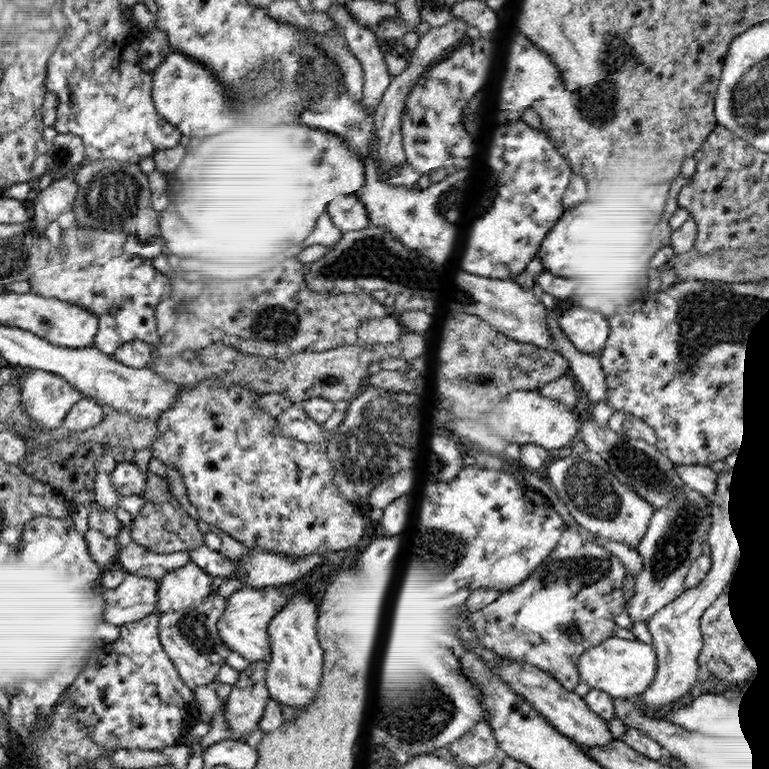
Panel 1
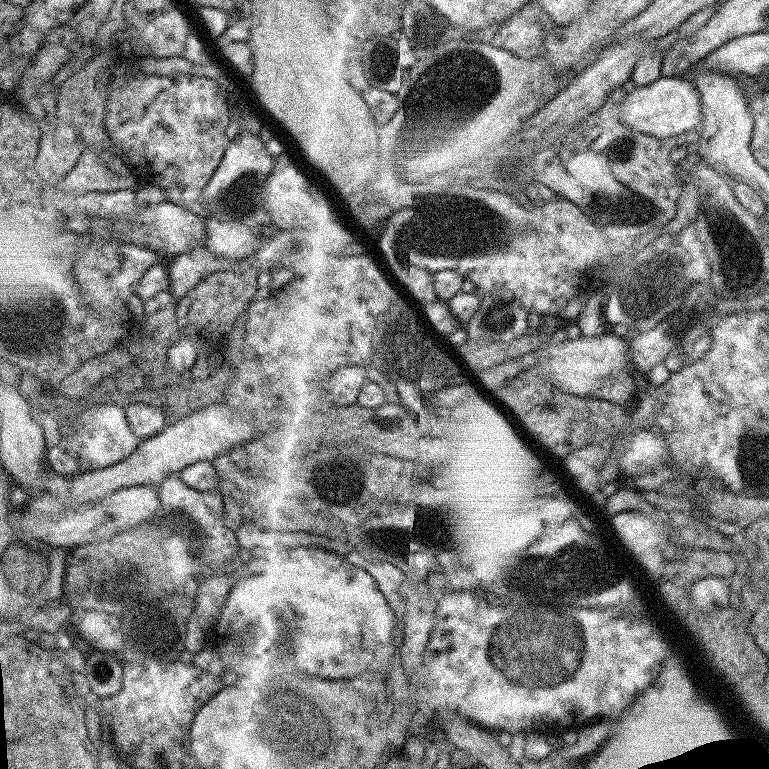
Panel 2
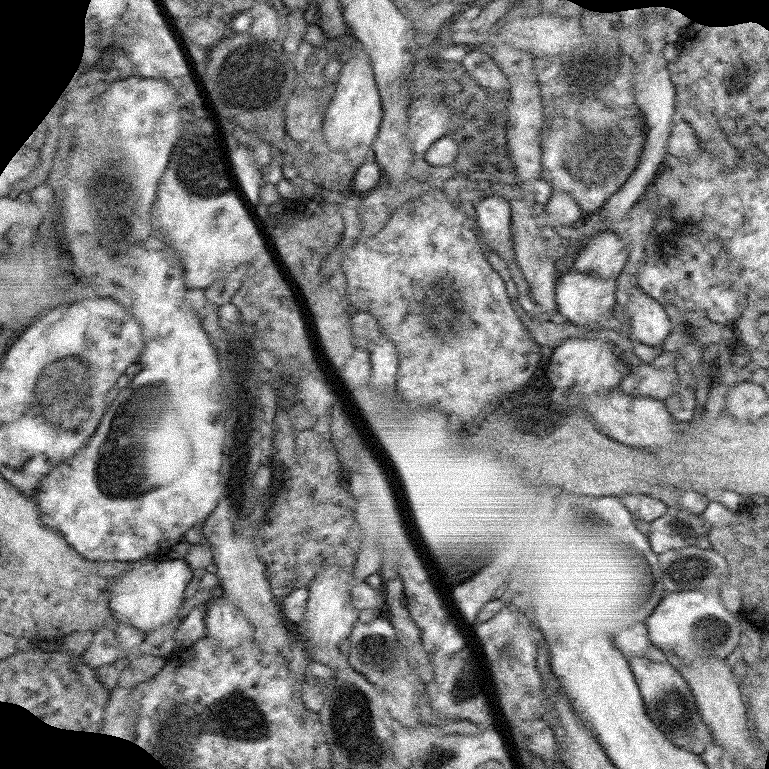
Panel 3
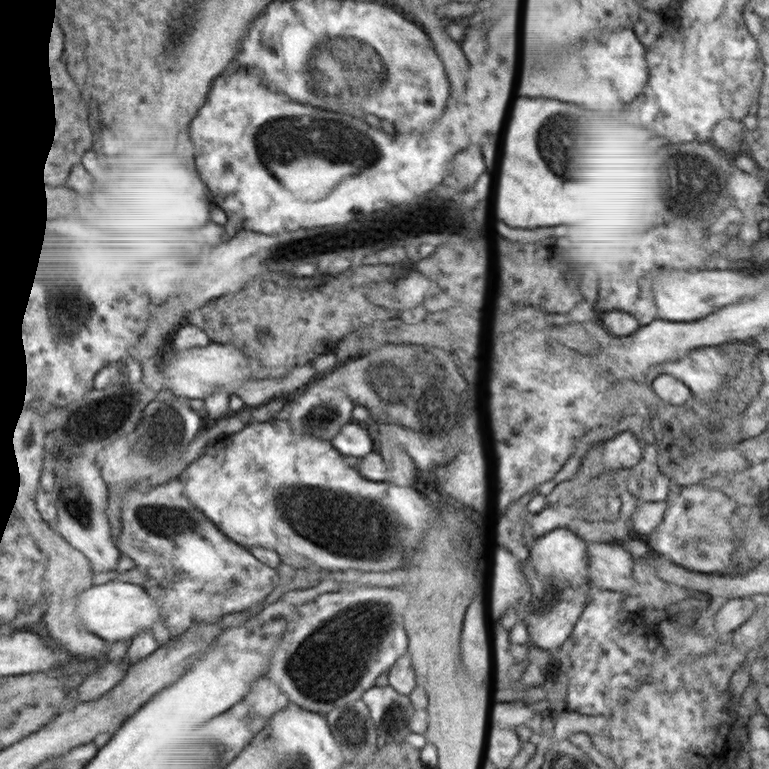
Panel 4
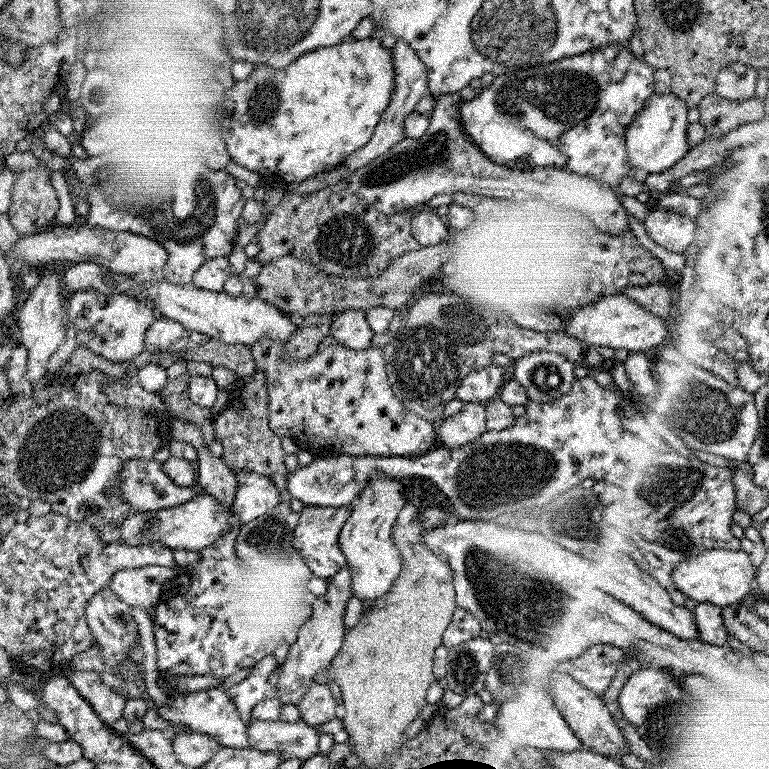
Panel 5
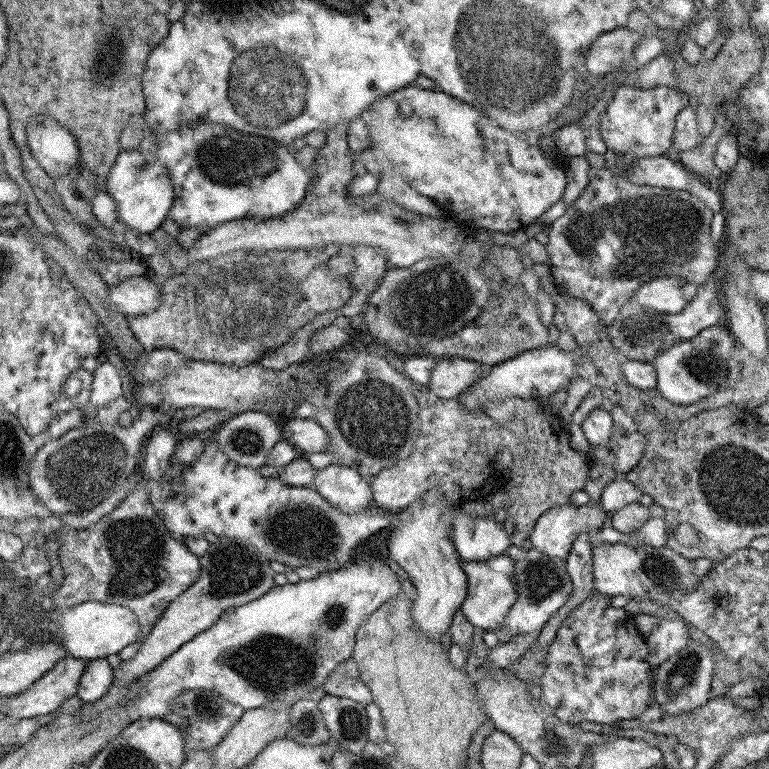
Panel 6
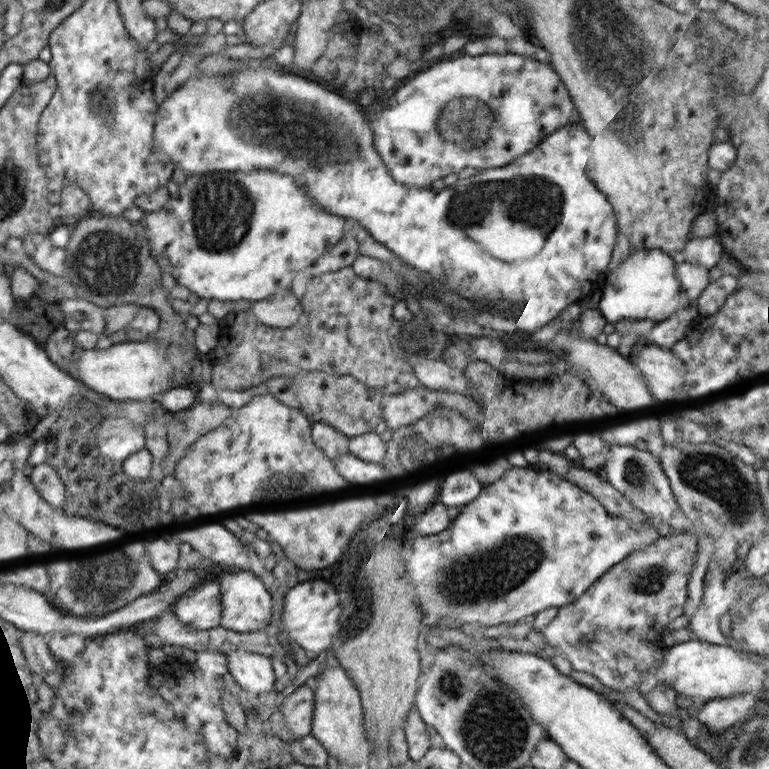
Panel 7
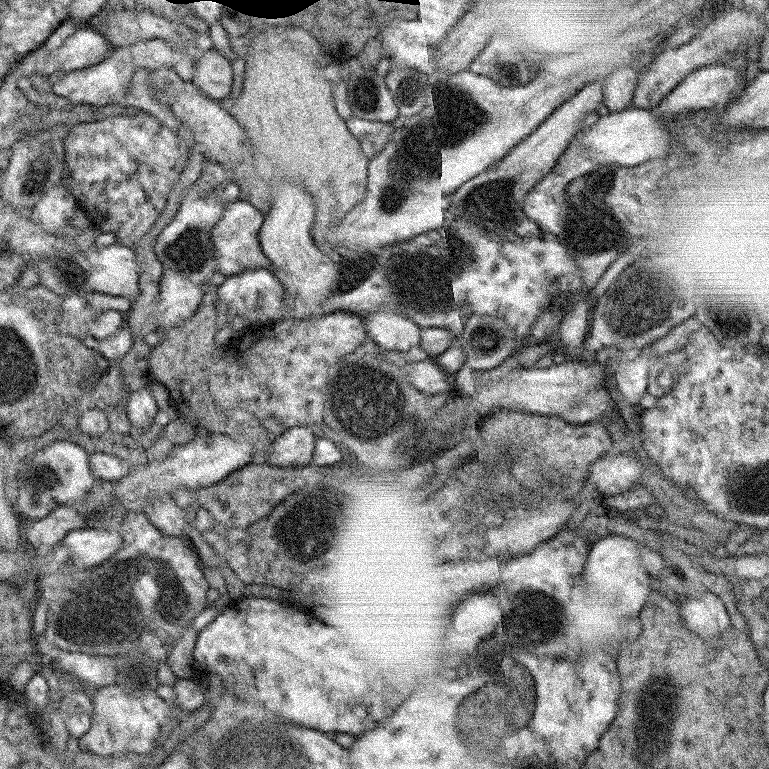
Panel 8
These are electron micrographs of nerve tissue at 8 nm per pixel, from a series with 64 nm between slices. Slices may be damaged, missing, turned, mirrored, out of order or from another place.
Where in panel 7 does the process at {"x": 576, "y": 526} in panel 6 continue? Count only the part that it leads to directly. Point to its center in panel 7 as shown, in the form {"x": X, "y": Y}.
{"x": 246, "y": 606}

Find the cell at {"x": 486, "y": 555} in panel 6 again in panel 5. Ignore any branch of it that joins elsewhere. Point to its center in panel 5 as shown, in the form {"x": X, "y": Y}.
{"x": 591, "y": 433}

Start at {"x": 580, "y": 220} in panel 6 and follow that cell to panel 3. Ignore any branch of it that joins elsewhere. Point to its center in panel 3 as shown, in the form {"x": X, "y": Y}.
{"x": 317, "y": 161}

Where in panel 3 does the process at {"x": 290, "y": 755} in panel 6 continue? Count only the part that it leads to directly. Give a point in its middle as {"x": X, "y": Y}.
{"x": 694, "y": 624}

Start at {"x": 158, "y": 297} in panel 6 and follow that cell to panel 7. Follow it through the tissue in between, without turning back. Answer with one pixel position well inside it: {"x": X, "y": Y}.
{"x": 663, "y": 374}

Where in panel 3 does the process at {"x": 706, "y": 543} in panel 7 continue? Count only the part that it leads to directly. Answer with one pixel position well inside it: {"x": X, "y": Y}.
{"x": 376, "y": 651}

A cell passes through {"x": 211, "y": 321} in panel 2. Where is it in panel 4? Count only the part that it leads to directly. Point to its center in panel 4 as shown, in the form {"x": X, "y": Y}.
{"x": 594, "y": 508}

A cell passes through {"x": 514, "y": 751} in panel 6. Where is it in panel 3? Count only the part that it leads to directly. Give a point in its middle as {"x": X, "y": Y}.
{"x": 747, "y": 401}

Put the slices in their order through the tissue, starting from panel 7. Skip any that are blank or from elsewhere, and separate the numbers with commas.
7, 3, 4, 1, 2, 5, 8, 6

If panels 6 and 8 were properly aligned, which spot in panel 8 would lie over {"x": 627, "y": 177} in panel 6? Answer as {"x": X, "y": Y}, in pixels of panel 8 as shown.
{"x": 133, "y": 662}

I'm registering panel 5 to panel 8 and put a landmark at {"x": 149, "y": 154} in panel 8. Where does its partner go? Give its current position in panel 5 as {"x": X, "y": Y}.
{"x": 240, "y": 637}

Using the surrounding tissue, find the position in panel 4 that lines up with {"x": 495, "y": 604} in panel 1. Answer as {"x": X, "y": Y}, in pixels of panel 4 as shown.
{"x": 250, "y": 558}

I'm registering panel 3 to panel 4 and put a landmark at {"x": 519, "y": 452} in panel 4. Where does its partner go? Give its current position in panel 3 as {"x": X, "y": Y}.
{"x": 470, "y": 302}

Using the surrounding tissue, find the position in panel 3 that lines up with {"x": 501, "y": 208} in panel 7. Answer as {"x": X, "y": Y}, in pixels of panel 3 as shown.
{"x": 137, "y": 437}

